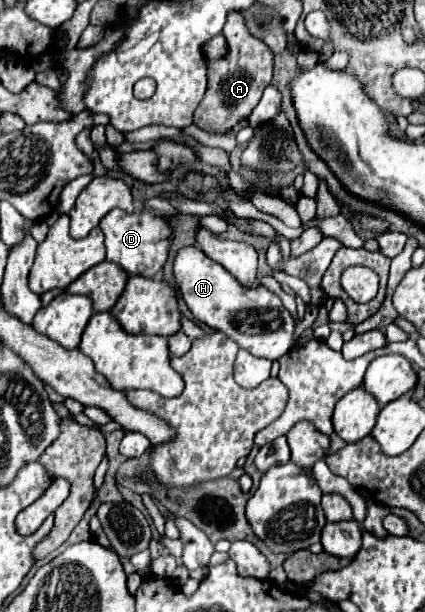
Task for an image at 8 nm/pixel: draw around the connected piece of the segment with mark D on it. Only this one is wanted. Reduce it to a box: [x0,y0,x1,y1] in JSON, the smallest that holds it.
[99,210,169,278]

